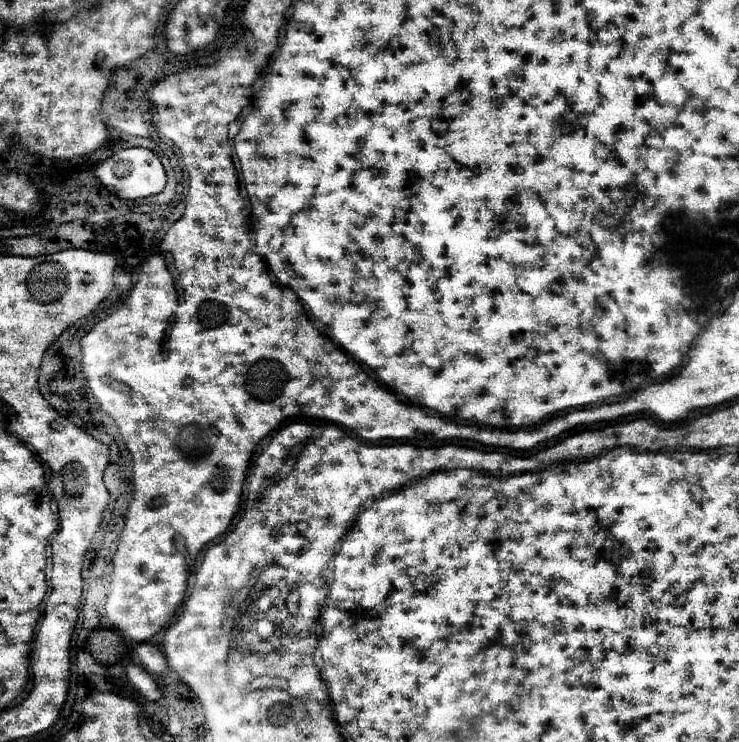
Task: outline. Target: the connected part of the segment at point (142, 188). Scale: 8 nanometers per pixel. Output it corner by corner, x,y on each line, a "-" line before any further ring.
122,149
96,167
98,181
120,199
142,199
156,195
166,185
166,171
156,153
150,149

